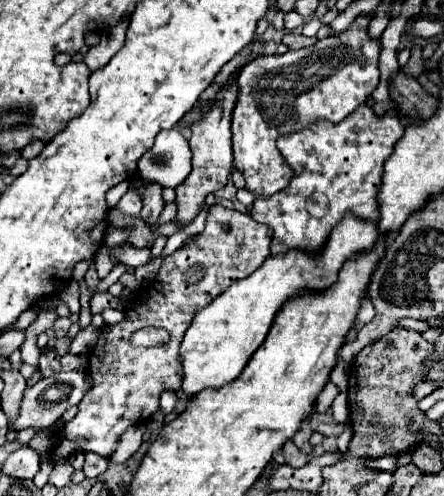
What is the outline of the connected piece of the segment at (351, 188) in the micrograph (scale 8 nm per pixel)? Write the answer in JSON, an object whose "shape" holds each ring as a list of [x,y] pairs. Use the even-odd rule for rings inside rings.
{"shape":[[[367,100],[349,118],[345,118],[339,124],[317,120],[313,122],[313,126],[307,126],[305,130],[277,138],[277,148],[285,158],[285,162],[293,168],[293,178],[285,190],[269,198],[257,198],[251,210],[251,218],[255,222],[267,224],[273,228],[271,254],[277,256],[289,250],[303,250],[303,252],[323,250],[325,240],[329,240],[329,234],[333,232],[333,228],[345,218],[345,212],[351,212],[355,218],[365,222],[377,222],[379,220],[377,196],[381,190],[383,164],[391,156],[393,146],[403,136],[403,132],[405,132],[405,126],[395,108],[377,116],[373,110],[373,100]]]}

